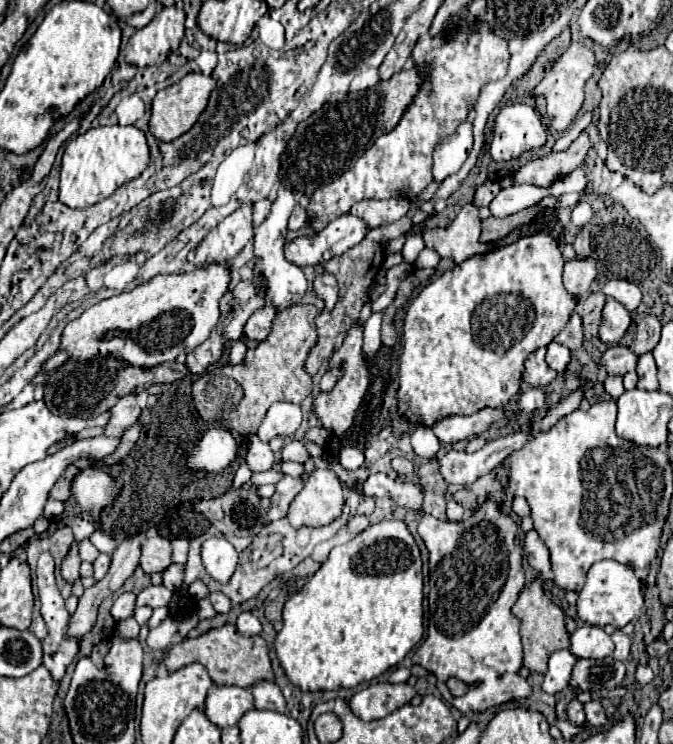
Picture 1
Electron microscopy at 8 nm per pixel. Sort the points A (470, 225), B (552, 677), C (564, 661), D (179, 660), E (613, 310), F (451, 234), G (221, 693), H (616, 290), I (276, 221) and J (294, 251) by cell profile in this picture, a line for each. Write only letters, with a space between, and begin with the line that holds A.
A F
B C
D
E
G
H
I
J

